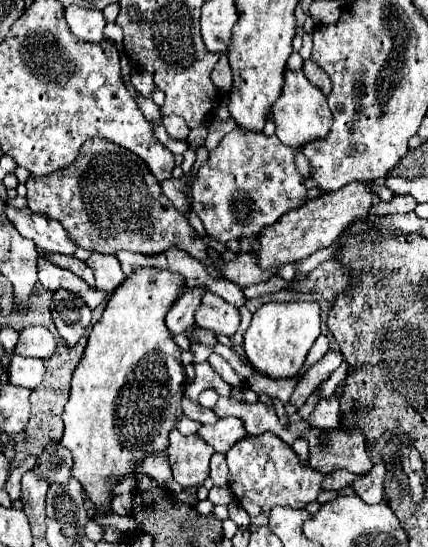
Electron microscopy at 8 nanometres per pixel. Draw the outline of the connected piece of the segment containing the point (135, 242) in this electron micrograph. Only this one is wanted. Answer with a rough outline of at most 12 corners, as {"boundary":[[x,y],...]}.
{"boundary":[[85,141],[29,175],[29,209],[87,251],[179,247],[239,287],[269,279],[251,253],[211,259],[141,157]]}

